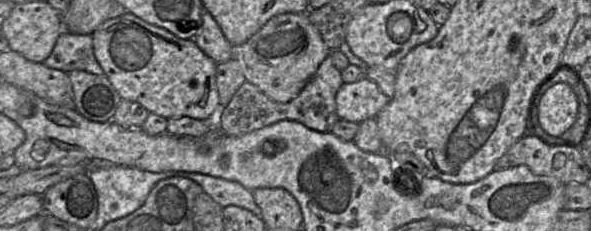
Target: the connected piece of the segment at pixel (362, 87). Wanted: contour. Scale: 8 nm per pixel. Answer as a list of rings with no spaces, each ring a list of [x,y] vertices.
[[[362,77],[353,83],[343,83],[336,94],[336,114],[346,121],[361,123],[375,118],[389,99],[375,82]]]

